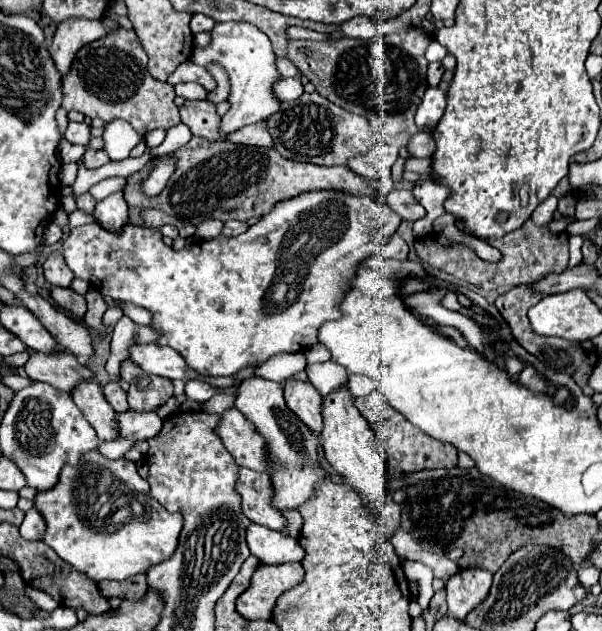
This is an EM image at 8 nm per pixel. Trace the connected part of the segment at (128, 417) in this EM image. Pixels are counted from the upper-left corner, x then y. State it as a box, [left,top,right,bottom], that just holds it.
[99,410,163,458]

